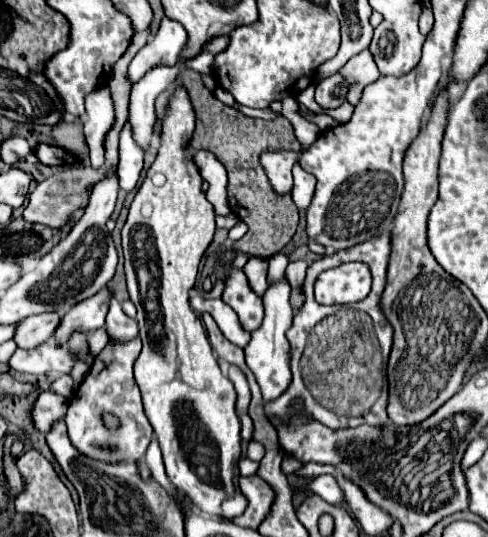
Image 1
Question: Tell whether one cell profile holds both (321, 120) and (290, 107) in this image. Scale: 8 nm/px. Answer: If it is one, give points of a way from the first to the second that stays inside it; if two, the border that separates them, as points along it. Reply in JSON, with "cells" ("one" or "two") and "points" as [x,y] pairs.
{"cells":"two","points":[[300,109],[298,111],[300,116],[308,120],[308,122],[316,124],[316,126],[318,126],[318,128],[320,129],[320,132]]}

